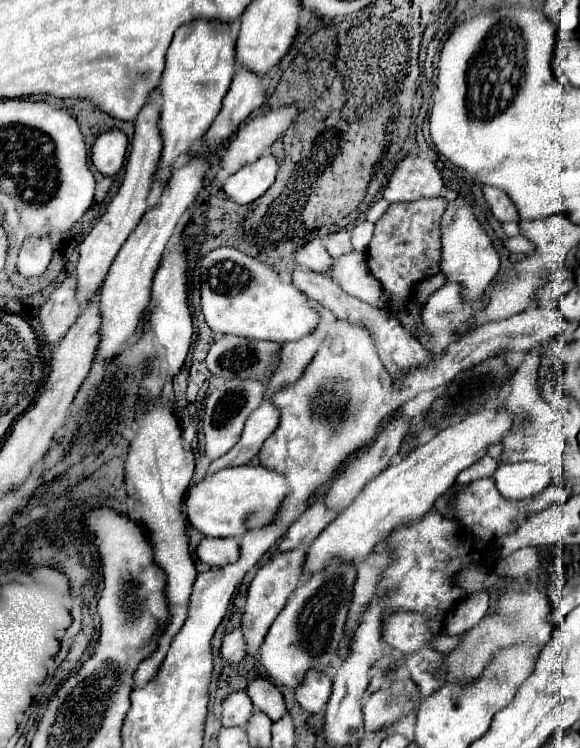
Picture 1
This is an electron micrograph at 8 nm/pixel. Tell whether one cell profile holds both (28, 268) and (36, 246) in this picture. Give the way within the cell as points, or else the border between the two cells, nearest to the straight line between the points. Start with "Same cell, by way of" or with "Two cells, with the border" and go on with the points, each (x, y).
Same cell, by way of (39, 258)

